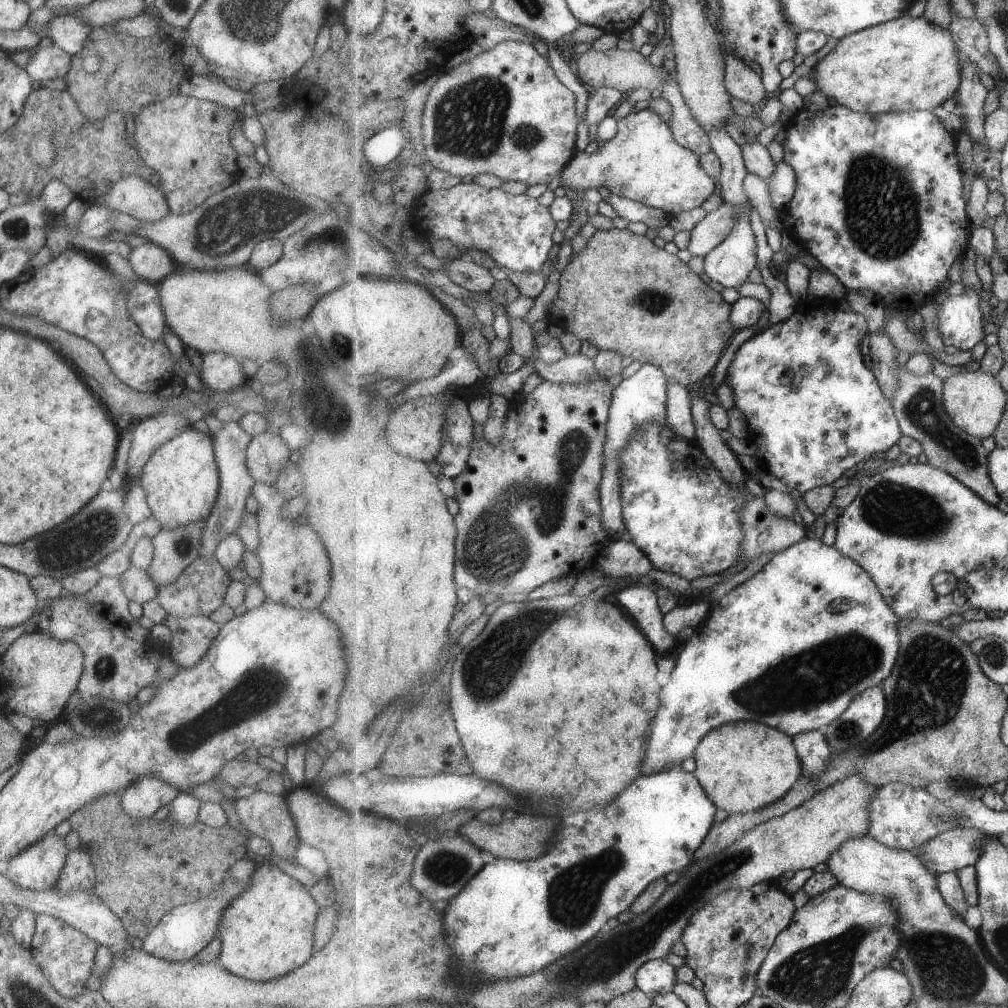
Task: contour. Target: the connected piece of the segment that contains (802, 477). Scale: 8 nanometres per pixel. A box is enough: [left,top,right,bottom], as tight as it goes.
[727,299,904,494]

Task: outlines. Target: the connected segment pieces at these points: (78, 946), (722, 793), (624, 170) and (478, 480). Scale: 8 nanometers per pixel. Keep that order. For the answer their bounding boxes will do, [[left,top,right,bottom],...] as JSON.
[[31,913,97,999],[693,721,803,815],[560,107,716,217],[454,378,615,598]]

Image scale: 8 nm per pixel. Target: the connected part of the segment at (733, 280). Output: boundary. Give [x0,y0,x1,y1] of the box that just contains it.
[703,214,757,289]

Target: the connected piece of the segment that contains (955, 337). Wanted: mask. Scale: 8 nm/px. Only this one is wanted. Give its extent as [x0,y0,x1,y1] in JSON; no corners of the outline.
[936,288,986,350]

